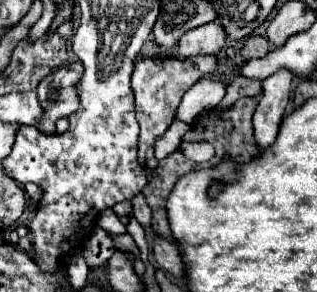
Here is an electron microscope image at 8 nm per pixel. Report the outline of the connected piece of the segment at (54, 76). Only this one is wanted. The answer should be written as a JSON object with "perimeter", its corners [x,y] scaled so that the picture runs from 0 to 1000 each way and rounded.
{"perimeter":[[[211,216],[174,243],[161,243],[117,298],[117,325],[129,366],[142,373],[142,401],[123,421],[136,455],[174,455],[174,414],[224,394],[256,360],[243,325],[243,284],[262,257],[256,216]]]}

